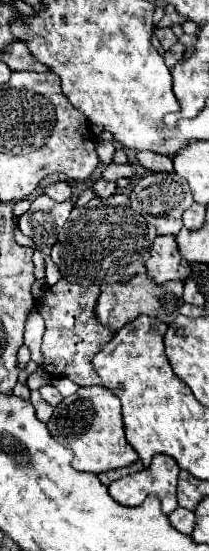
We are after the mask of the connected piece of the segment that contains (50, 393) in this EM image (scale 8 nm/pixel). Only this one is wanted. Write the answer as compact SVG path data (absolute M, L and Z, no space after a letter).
M45 385L45 387L41 387L39 389L39 393L41 393L41 397L49 403L49 405L57 405L57 403L61 403L63 401L63 397L61 397L61 393L53 387L53 385Z

